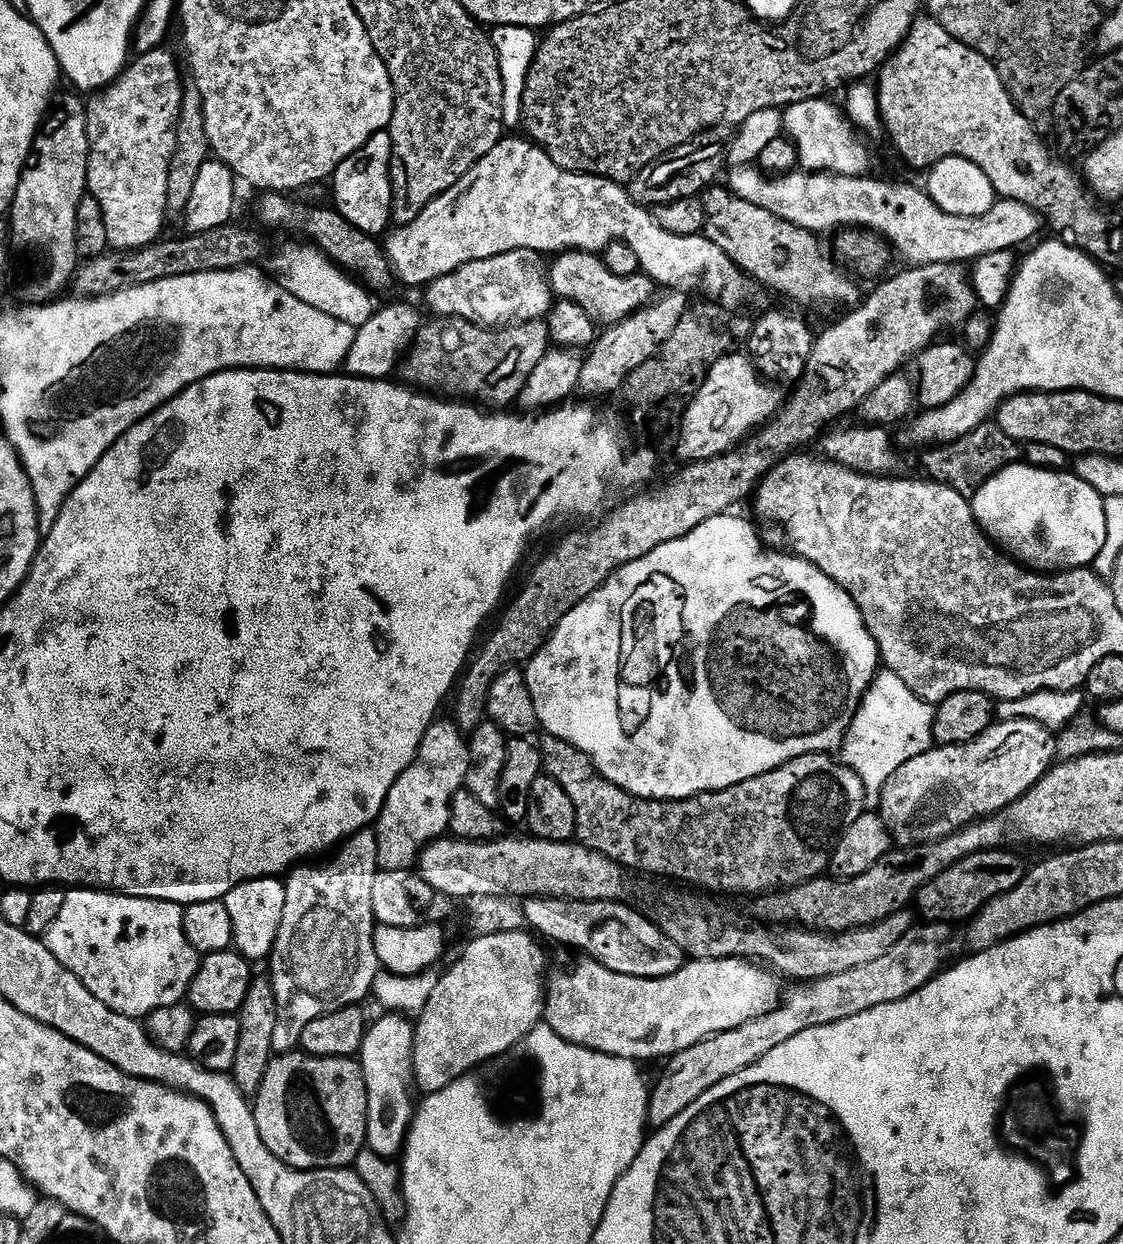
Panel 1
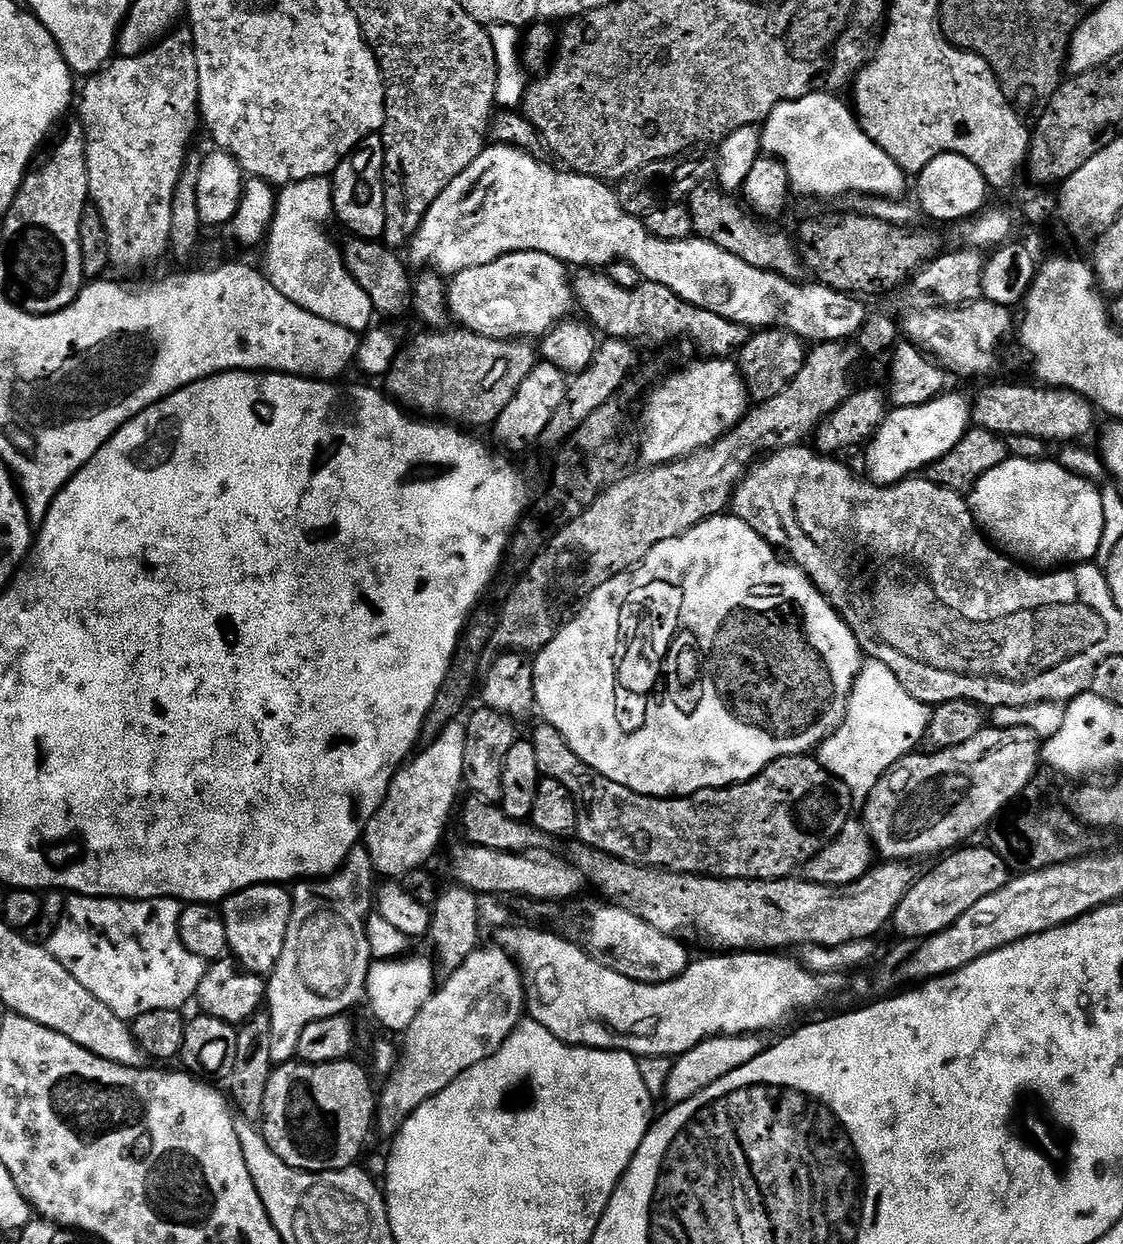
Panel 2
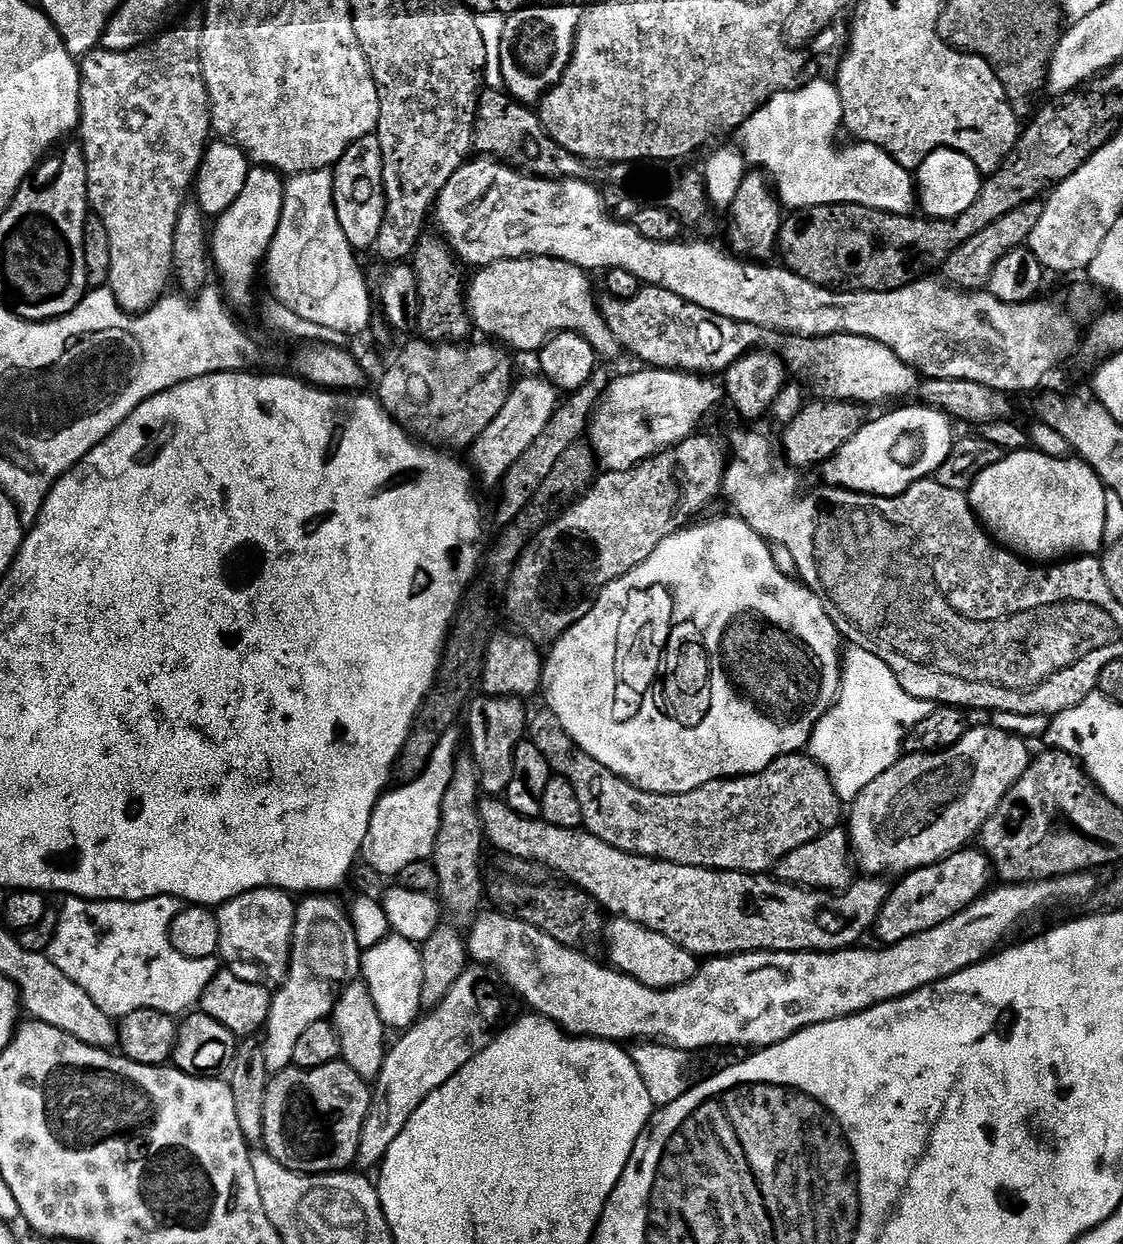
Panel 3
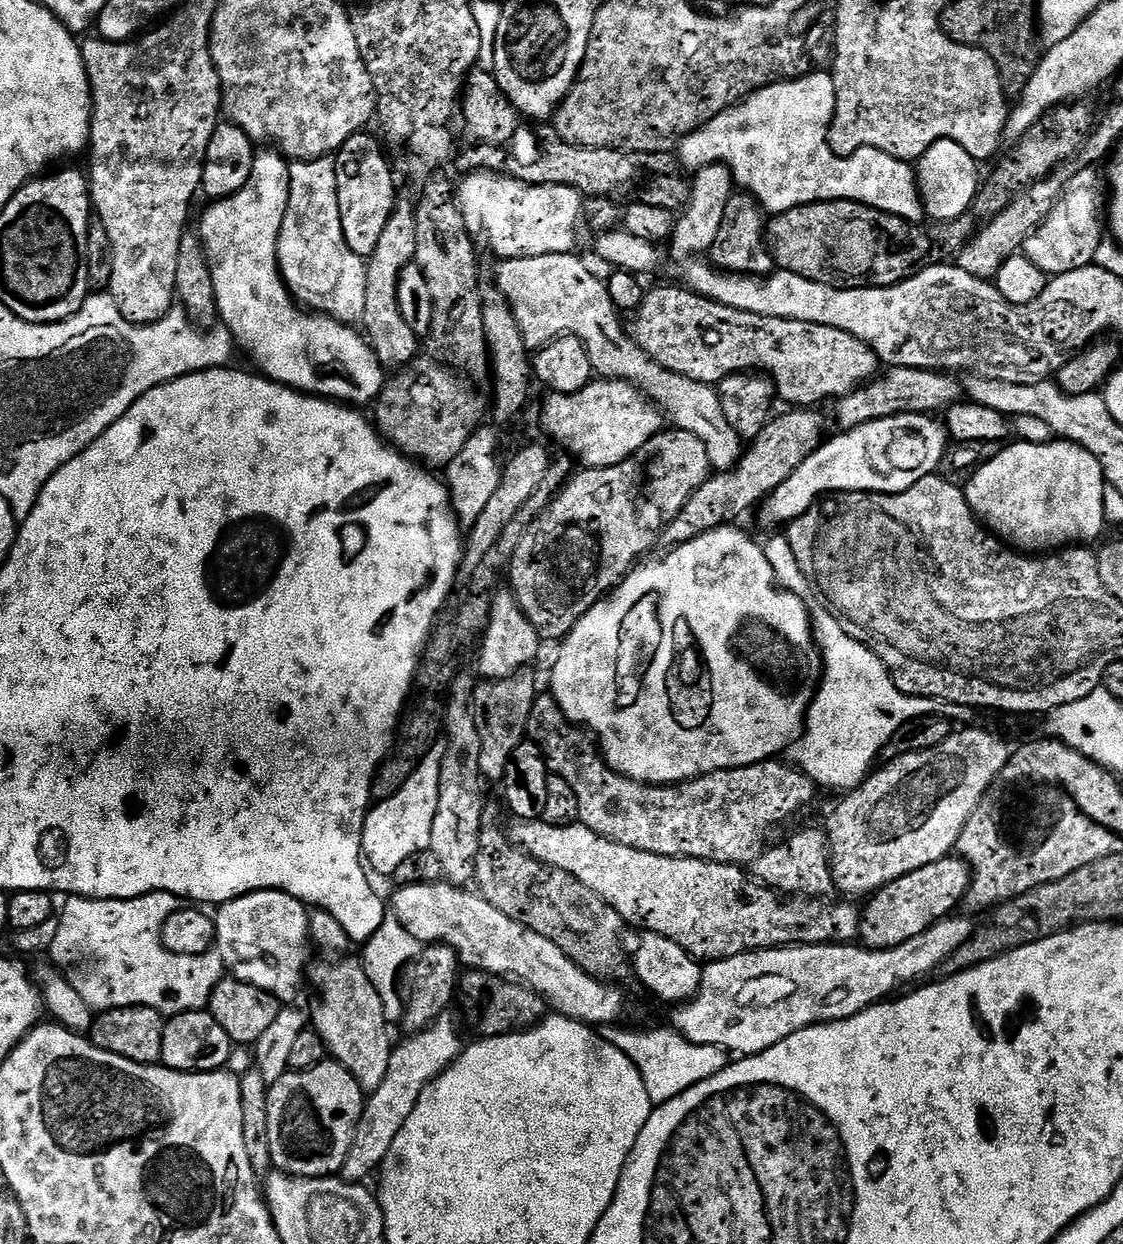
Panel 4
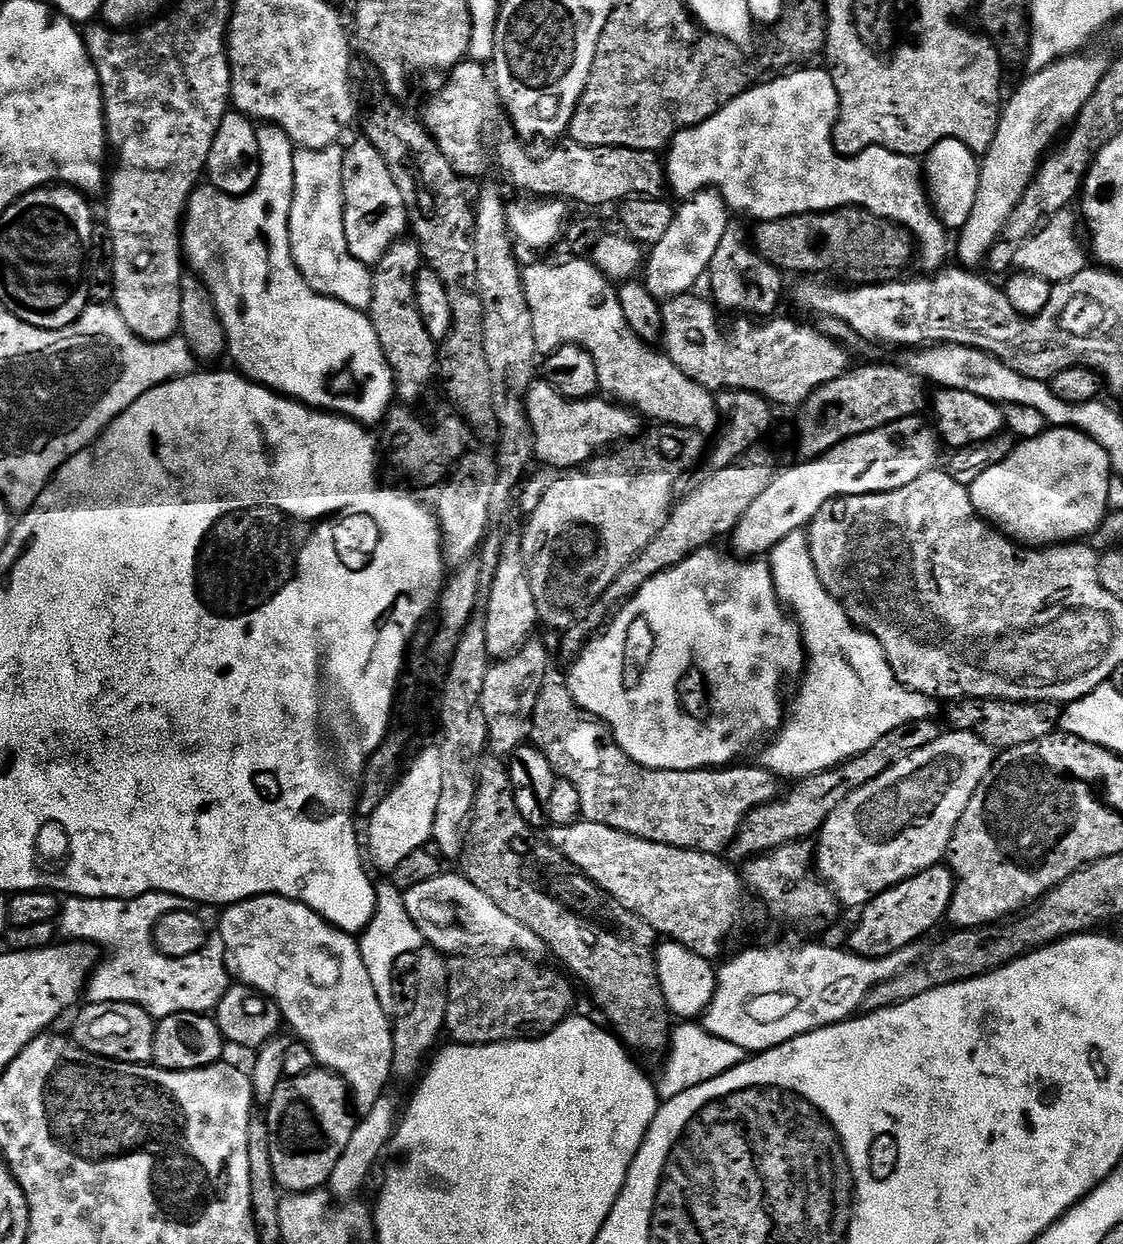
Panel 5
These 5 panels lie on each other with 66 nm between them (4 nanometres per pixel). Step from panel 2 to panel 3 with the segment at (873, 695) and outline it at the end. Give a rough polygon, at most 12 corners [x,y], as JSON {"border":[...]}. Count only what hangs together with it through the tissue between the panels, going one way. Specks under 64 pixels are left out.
{"border":[[852,648],[807,755],[851,802],[933,705]]}

